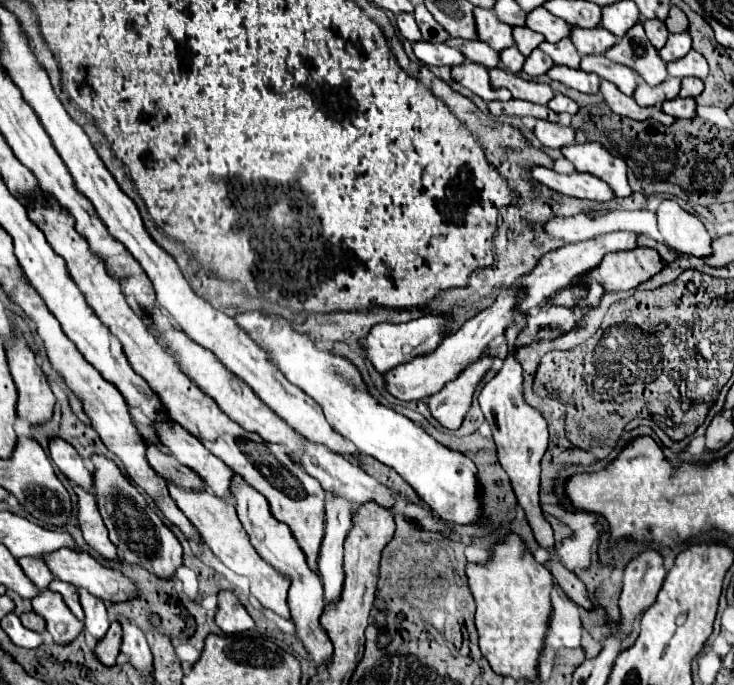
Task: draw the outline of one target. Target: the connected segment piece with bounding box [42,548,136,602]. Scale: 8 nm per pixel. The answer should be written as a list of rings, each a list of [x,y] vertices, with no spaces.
[[[60,548],[56,552],[48,552],[48,556],[42,556],[42,558],[48,564],[48,568],[54,574],[54,578],[70,582],[76,588],[86,588],[88,592],[96,594],[104,602],[124,602],[124,600],[130,600],[130,598],[136,596],[136,586],[126,576],[122,576],[118,570],[104,568],[102,564],[98,564],[86,552],[72,552],[72,548]]]

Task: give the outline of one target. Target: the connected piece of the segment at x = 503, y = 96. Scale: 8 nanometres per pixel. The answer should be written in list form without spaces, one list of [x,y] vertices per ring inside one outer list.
[[[464,62],[458,66],[452,66],[452,78],[462,84],[464,88],[472,90],[474,94],[478,94],[482,100],[490,102],[490,100],[510,100],[510,92],[500,88],[492,88],[490,86],[490,78],[488,78],[488,70],[480,64],[474,62]]]

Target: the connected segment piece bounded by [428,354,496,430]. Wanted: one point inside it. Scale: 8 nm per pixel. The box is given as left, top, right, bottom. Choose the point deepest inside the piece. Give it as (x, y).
(449, 406)

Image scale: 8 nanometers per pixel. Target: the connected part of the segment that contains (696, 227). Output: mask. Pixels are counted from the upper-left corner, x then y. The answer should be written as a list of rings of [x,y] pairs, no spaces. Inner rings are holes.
[[[664,200],[658,210],[658,230],[672,250],[688,256],[710,256],[712,236],[706,232],[700,218],[682,210],[676,200]]]

